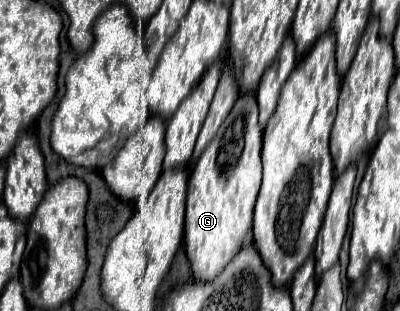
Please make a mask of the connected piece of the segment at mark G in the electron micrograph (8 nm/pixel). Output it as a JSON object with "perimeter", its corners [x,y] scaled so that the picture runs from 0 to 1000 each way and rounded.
{"perimeter":[[[610,296],[590,322],[575,373],[545,412],[535,450],[515,469],[515,489],[495,508],[475,579],[470,579],[470,630],[465,630],[465,707],[460,707],[460,791],[470,836],[480,842],[485,894],[505,907],[535,900],[560,855],[585,830],[585,817],[605,797],[615,752],[630,740],[630,675],[645,630],[655,579],[655,412],[645,399],[645,341],[635,322],[635,296]]]}

